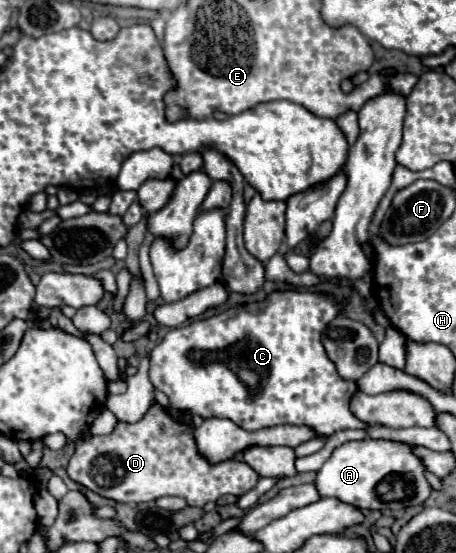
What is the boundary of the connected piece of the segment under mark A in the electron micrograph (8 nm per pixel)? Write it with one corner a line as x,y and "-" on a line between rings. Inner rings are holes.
364,438
360,442
346,442
344,446
336,448
330,456
330,460
324,464
324,468
318,470
318,476
314,480
318,492
326,498
326,496
334,496
346,504
352,504
356,508
376,508
376,510
406,510
410,504
412,506
422,506
430,494
432,488
424,476
426,466
422,462
422,458
414,452
414,446
400,442
400,440
372,440
372,438
-
388,474
400,474
406,480
412,482
414,486
414,498
410,502
402,502
402,500
394,500
394,502
386,502
378,496
376,486
378,482
382,482

